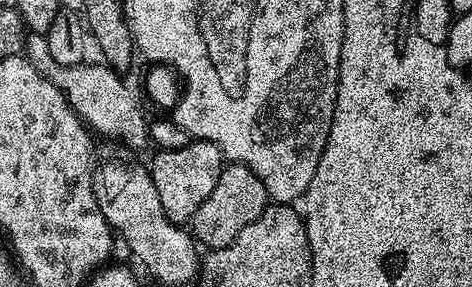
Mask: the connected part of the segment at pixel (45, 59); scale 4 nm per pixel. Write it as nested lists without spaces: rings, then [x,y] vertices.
[[[27,34],[24,57],[42,76],[70,103],[71,109],[79,115],[82,122],[95,136],[103,135],[106,139],[119,139],[126,147],[142,147],[148,143],[148,119],[142,116],[132,92],[126,88],[121,74],[105,62],[89,63],[83,61],[76,65],[60,65],[52,53],[48,53],[48,41],[45,35]]]

